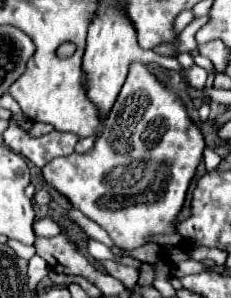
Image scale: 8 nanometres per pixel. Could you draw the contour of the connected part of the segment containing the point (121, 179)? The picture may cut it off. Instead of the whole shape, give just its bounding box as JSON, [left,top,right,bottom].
[43,62,205,248]

